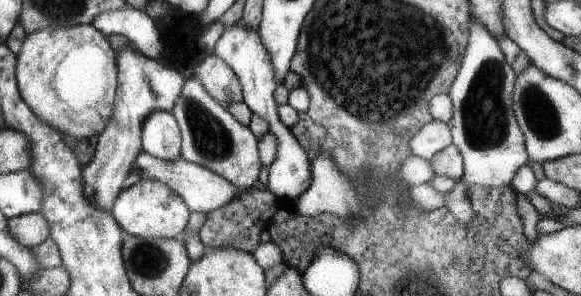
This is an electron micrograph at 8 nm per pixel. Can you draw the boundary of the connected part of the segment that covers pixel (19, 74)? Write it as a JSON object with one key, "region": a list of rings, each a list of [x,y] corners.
{"region":[[[51,25],[26,34],[16,56],[16,77],[25,104],[60,133],[98,137],[113,116],[119,78],[116,52],[93,25]]]}

